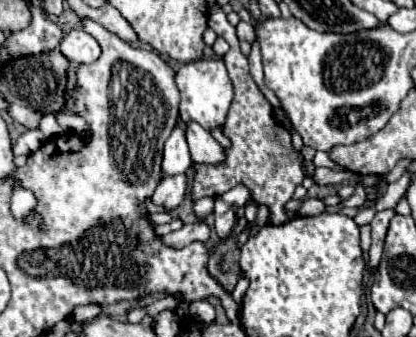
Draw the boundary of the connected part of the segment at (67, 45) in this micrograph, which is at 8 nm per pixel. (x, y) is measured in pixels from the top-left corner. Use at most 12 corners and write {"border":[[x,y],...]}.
{"border":[[83,29],[69,31],[61,53],[75,63],[93,63],[99,43]]}

